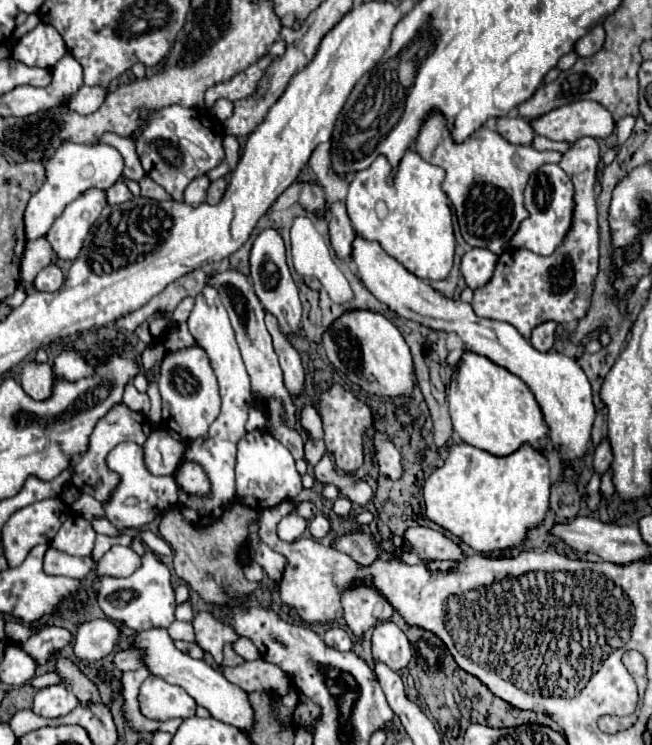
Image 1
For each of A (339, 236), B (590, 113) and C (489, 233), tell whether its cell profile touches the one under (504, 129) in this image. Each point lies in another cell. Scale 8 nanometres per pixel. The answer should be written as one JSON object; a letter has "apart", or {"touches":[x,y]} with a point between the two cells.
{"A":"apart","B":{"touches":[532,127]},"C":{"touches":[507,139]}}

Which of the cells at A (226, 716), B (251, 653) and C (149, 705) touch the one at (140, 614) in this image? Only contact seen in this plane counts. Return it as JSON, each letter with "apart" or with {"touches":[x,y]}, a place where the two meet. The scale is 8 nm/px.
{"A":{"touches":[151,628]},"B":"apart","C":"apart"}

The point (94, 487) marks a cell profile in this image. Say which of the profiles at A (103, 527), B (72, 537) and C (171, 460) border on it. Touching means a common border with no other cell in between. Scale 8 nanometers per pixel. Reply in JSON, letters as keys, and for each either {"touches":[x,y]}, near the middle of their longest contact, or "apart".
{"A":"apart","B":"apart","C":{"touches":[147,436]}}

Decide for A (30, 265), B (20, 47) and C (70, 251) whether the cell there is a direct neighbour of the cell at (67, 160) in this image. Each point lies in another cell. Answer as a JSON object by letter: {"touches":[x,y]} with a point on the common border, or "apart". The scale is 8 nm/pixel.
{"A":{"touches":[36,237]},"B":"apart","C":{"touches":[69,203]}}

